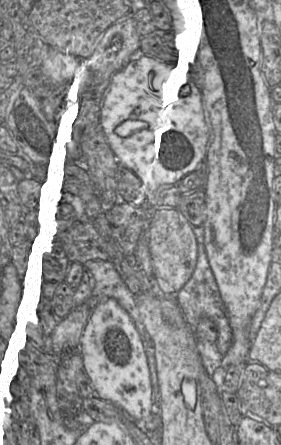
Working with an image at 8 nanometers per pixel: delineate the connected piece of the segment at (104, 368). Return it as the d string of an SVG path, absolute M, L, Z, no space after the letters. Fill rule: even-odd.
M111 298L107 299L103 302L100 302L100 304L98 304L93 309L81 333L77 346L77 352L80 354L82 359L83 372L85 376L88 378L91 386L95 390L97 397L116 405L118 408L123 410L130 418L138 422L144 420L151 414L152 390L151 390L150 374L147 365L147 359L146 359L145 351L143 350L143 341L141 340L141 337L133 323L133 320L130 318L128 313L122 307L120 307L120 305L117 303L116 300Z

